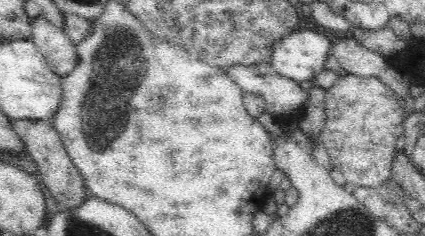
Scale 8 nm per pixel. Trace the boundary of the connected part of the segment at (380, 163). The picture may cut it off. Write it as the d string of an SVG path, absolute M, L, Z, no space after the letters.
M343 73L326 90L326 119L320 141L347 183L377 188L390 179L396 142L405 132L402 113L404 108L398 104L395 91L376 77Z

